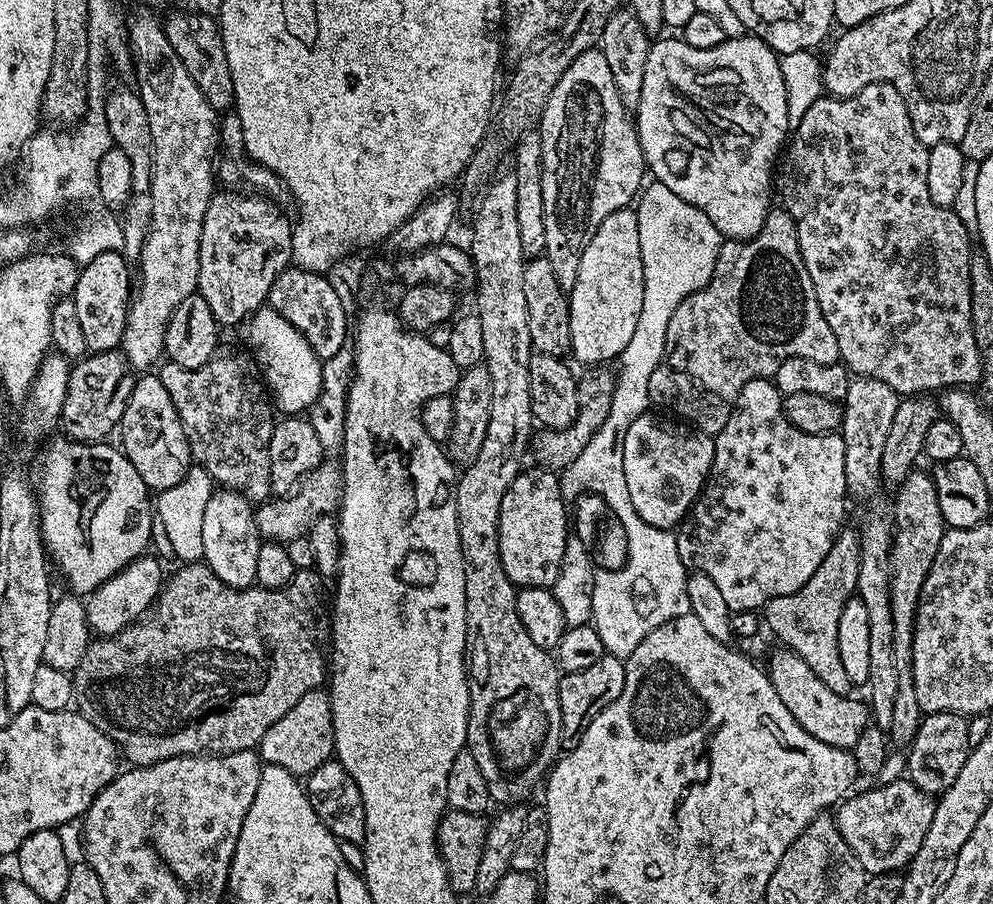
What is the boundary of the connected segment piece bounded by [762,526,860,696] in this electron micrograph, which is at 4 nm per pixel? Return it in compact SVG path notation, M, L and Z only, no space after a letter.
M845 527L837 536L830 554L822 558L822 566L814 570L810 582L794 594L779 596L764 605L762 620L766 628L780 639L783 647L789 648L830 690L839 696L849 695L854 686L842 667L842 658L838 654L838 617L842 606L856 596L856 583L860 569L860 538L855 527Z

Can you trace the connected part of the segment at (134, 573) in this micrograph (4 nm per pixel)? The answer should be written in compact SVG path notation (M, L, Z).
M143 555L132 560L118 574L111 576L85 599L89 629L99 637L115 636L122 629L137 622L156 602L164 585L161 561L154 556Z

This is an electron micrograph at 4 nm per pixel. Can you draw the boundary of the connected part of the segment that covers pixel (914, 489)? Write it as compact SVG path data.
M914 470L897 489L896 516L892 538L892 581L890 582L890 614L894 618L894 666L898 666L898 691L894 698L894 711L890 730L886 733L893 745L907 746L914 742L925 712L918 702L918 690L912 677L912 643L916 629L916 611L926 574L938 554L938 546L946 531L944 515L938 506L937 488L931 475Z

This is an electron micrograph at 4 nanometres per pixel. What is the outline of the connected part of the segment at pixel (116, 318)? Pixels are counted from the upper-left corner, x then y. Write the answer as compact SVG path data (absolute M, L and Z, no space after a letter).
M107 252L98 254L94 262L80 269L76 289L70 298L74 306L78 306L78 319L89 353L110 352L119 349L124 343L130 293L134 288L133 281L128 281L128 268L130 264L123 252Z

